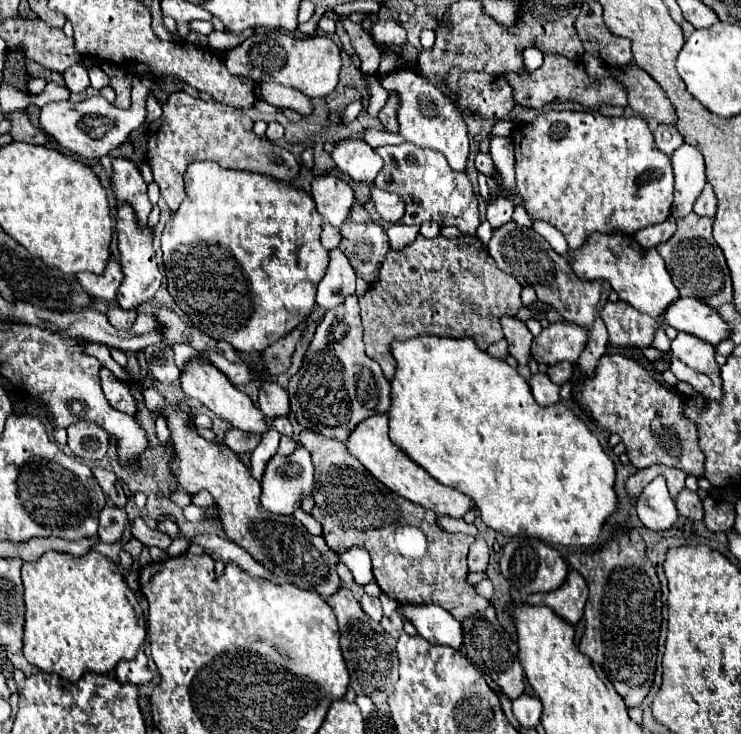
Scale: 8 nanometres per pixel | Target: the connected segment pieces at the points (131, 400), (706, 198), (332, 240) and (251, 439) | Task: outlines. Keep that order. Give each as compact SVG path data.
M101 369L101 387L111 407L115 407L121 413L135 415L135 397L131 393L131 387L121 383L109 369Z
M707 183L705 189L703 189L703 193L699 195L699 199L693 205L693 213L697 213L699 217L713 217L715 209L717 209L717 199L715 199L713 189Z
M323 225L323 233L321 233L321 243L323 243L323 247L329 251L329 249L337 247L339 241L341 241L339 231L337 231L337 229L331 229L331 225Z
M231 429L223 441L225 441L225 445L229 445L235 453L247 453L247 455L251 455L253 449L259 445L259 439L261 439L261 437L259 437L257 433L253 435L253 433L243 433L243 431L239 431L239 429Z

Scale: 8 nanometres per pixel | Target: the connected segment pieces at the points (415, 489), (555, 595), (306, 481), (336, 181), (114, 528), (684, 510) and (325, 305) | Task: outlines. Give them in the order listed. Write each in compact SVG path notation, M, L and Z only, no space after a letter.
M373 415L373 417L361 421L345 443L349 453L355 459L359 459L359 463L363 463L373 473L373 477L379 479L383 485L387 485L391 491L399 493L401 497L409 499L411 503L417 503L425 509L435 511L437 515L463 517L467 511L475 509L475 503L469 497L465 497L463 493L435 481L423 467L415 465L397 445L393 445L389 439L389 433L387 433L389 431L387 421L389 421L387 415Z
M569 571L565 583L549 593L543 595L529 595L527 605L547 605L553 609L561 619L575 625L583 617L583 607L587 601L587 583L577 571Z
M297 447L291 455L275 455L267 463L267 469L261 479L261 505L263 509L279 515L291 515L299 505L301 499L311 495L313 491L313 463L307 449Z
M331 171L315 173L311 181L311 195L317 211L337 229L349 217L349 209L355 203L353 189Z
M103 507L99 513L99 539L105 543L119 541L123 529L129 525L129 517L123 509L117 507Z
M683 489L677 499L675 499L677 511L679 515L691 519L691 521L701 521L703 519L703 507L701 507L701 499L697 493L691 493L689 489Z
M333 249L327 273L321 279L317 289L317 305L323 311L329 311L341 305L347 295L355 293L355 279L357 279L355 271L349 265L347 257L343 257L339 249Z

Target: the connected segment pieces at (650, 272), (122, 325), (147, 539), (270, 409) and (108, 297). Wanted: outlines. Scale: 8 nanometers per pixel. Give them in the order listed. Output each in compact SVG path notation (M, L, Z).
M595 233L583 245L583 249L571 251L571 267L579 279L605 279L617 291L621 301L627 301L631 307L657 317L663 317L667 305L679 299L679 291L671 281L671 275L665 269L665 263L657 249L643 249L627 235L601 235Z
M111 307L107 313L107 321L115 327L115 329L131 329L131 325L133 325L133 321L135 321L135 317L137 317L137 313L135 311L125 311L125 309L121 309L121 307Z
M135 517L135 519L133 519L133 523L131 523L131 535L133 535L133 539L141 541L141 543L147 545L147 547L149 547L149 545L155 545L155 547L167 549L167 547L169 547L169 541L171 541L167 535L155 531L155 529L151 529L151 527L147 527L141 517Z
M265 383L259 389L259 409L267 419L289 415L289 395L275 383Z
M111 253L103 275L95 275L95 273L83 271L83 273L77 275L77 279L79 279L79 283L83 285L83 289L91 297L105 299L105 301L113 301L115 299L115 293L117 293L117 287L123 281L123 273L121 273L121 267L119 267L119 263L115 261L115 257Z

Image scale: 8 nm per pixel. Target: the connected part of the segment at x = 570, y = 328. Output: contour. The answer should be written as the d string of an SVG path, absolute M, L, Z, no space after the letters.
M557 321L533 339L531 353L537 363L553 365L557 361L571 361L575 365L587 345L587 339L589 333L585 327L569 321Z

